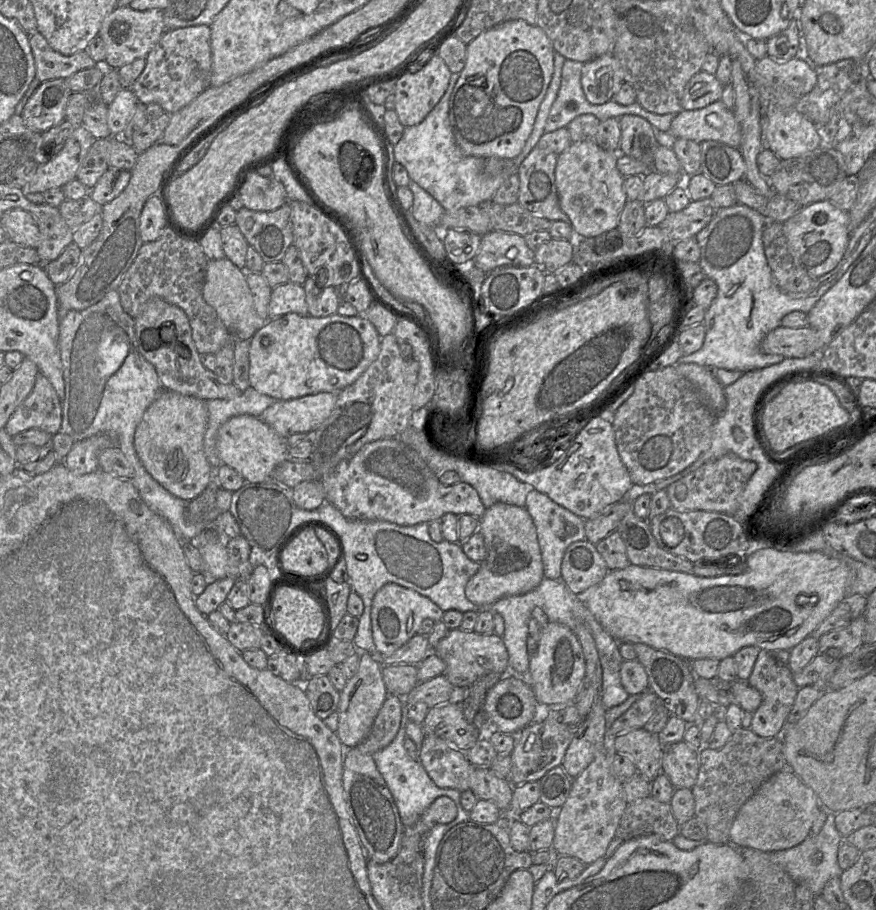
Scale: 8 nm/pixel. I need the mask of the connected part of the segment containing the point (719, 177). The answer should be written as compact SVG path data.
M707 140L700 143L701 172L716 185L733 184L745 177L746 164L740 148Z

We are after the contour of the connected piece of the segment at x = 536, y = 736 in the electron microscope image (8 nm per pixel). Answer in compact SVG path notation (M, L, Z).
M543 721L531 723L516 736L511 756L511 772L509 782L513 786L526 782L538 782L548 771L561 766L565 753L573 738L573 728L557 722Z

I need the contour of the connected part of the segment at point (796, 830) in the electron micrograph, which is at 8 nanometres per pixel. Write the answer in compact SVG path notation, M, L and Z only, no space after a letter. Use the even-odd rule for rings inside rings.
M786 768L764 781L739 809L730 829L730 844L768 853L790 849L808 836L819 810L814 791Z

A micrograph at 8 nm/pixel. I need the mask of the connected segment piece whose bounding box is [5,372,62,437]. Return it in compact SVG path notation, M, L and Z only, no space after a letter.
M39 372L36 375L31 393L11 415L5 426L5 430L11 437L30 429L39 429L53 436L60 431L61 422L62 401L50 381Z

